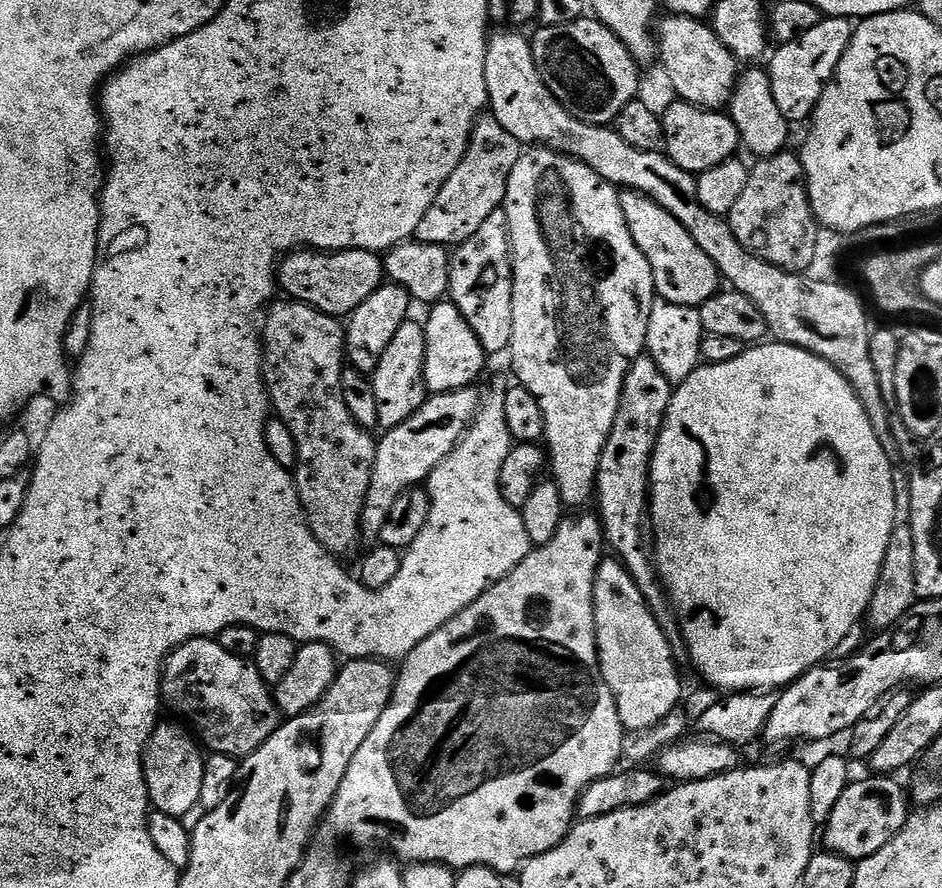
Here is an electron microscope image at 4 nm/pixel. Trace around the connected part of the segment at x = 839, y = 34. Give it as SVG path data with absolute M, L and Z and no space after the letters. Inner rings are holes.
M824 18L818 26L814 26L814 30L806 30L806 34L802 34L797 40L780 44L777 52L775 49L771 53L770 75L774 102L778 102L778 110L782 110L789 122L807 121L815 112L820 96L824 93L824 87L836 73L842 54L848 49L853 31L854 24L851 19Z

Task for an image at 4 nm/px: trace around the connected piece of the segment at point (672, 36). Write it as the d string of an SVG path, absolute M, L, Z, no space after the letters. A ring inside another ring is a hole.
M665 15L659 21L654 36L658 41L658 61L664 67L672 88L686 104L720 110L731 101L738 79L738 61L703 19L691 16Z

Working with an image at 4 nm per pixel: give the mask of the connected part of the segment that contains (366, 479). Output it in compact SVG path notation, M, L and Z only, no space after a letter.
M280 298L275 301L267 309L264 324L262 320L262 375L264 377L264 386L268 389L268 398L271 407L274 409L275 415L290 430L290 434L296 443L296 467L294 469L294 479L296 489L298 490L298 498L300 505L304 507L304 517L308 520L310 530L314 534L314 538L318 538L318 542L322 542L324 551L331 552L337 558L344 558L347 552L352 552L356 548L356 543L361 543L360 519L362 518L362 510L366 502L366 490L370 490L370 474L374 466L374 458L376 457L377 441L372 440L373 433L367 428L358 426L358 422L354 422L354 418L350 414L350 410L346 410L346 402L342 398L342 374L346 367L345 357L345 325L341 323L337 317L327 316L318 310L314 310L310 306L306 306L297 300L289 300Z

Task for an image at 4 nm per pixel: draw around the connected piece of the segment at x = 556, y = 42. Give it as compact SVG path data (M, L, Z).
M581 18L562 25L540 26L536 36L531 37L534 62L538 66L538 74L542 74L542 82L578 118L587 124L608 126L615 121L616 115L632 100L637 99L640 88L640 72L638 62L630 54L627 46L619 40L606 25L595 18Z

